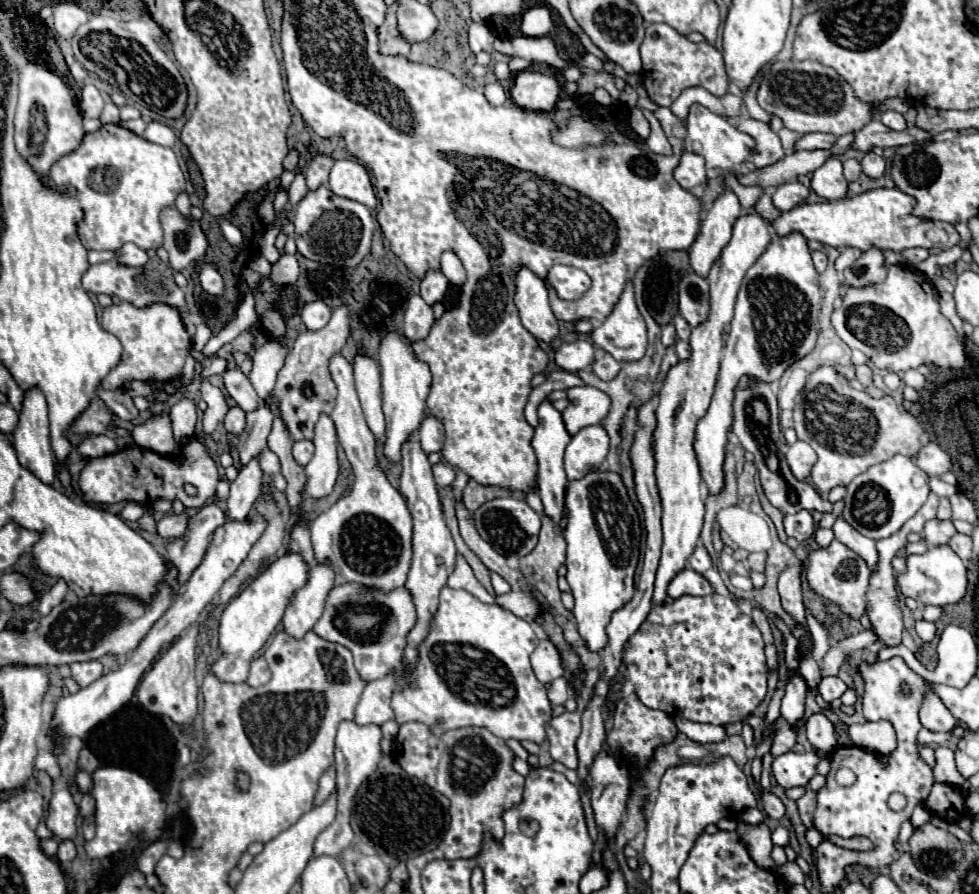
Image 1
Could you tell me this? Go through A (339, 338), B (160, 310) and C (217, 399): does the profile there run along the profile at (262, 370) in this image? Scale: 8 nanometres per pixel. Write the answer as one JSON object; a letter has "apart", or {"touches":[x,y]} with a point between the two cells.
{"A":{"touches":[279,370]},"B":"apart","C":"apart"}

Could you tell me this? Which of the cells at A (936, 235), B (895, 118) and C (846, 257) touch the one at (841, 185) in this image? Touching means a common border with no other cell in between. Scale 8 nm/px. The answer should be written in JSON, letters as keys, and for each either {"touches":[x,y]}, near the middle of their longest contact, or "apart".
{"A":{"touches":[837,200]},"B":"apart","C":"apart"}

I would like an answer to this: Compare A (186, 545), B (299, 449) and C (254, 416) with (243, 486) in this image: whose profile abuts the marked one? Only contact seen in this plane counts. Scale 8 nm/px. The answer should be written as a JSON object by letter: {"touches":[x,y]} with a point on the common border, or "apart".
{"A":{"touches":[225,510]},"B":"apart","C":{"touches":[251,458]}}

